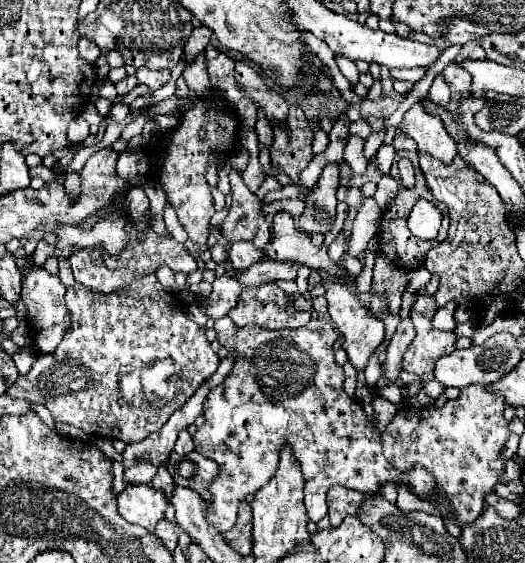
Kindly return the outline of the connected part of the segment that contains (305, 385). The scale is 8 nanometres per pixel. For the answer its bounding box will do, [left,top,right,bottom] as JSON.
[192,317,434,533]

